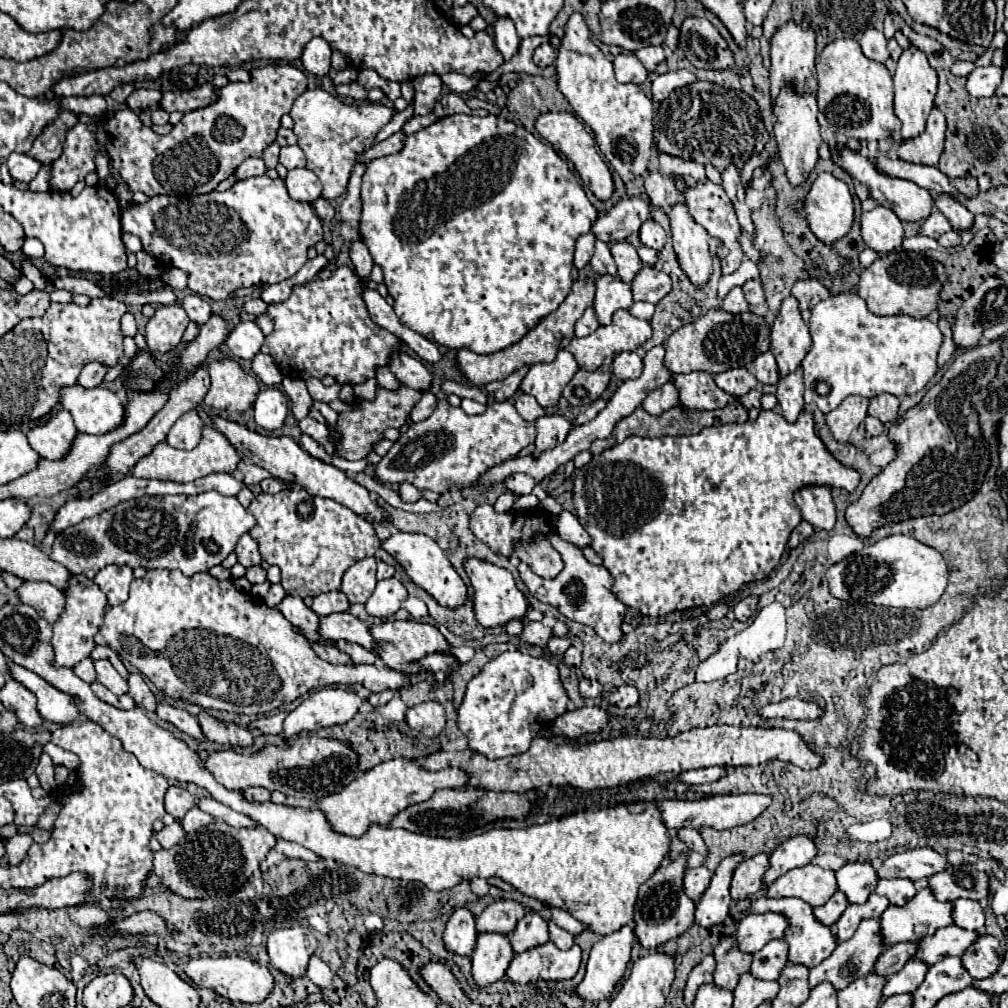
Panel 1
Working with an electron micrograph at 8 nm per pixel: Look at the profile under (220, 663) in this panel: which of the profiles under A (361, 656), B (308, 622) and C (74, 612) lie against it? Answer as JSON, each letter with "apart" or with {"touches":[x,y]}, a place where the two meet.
{"A":{"touches":[364,663]},"B":{"touches":[285,617]},"C":{"touches":[99,627]}}

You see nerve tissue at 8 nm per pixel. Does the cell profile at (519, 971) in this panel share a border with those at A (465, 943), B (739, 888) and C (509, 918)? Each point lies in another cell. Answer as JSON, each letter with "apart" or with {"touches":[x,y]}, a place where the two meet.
{"A":"apart","B":"apart","C":"apart"}

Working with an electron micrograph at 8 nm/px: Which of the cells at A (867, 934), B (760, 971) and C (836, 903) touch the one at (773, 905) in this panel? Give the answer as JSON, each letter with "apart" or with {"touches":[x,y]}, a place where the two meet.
{"A":{"touches":[825,958]},"B":{"touches":[787,949]},"C":{"touches":[819,921]}}

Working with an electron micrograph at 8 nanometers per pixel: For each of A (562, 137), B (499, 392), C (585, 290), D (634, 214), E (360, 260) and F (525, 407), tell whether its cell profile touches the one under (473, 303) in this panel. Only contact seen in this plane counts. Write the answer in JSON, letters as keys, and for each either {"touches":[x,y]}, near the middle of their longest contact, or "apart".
{"A":{"touches":[553,147]},"B":"apart","C":{"touches":[522,336]},"D":{"touches":[593,221]},"E":{"touches":[368,251]},"F":"apart"}

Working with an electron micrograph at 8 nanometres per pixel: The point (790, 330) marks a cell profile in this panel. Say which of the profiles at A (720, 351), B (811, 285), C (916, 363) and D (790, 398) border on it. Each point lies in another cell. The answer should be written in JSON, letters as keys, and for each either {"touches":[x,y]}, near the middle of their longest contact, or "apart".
{"A":{"touches":[769,338]},"B":{"touches":[796,301]},"C":{"touches":[811,343]},"D":{"touches":[790,372]}}

